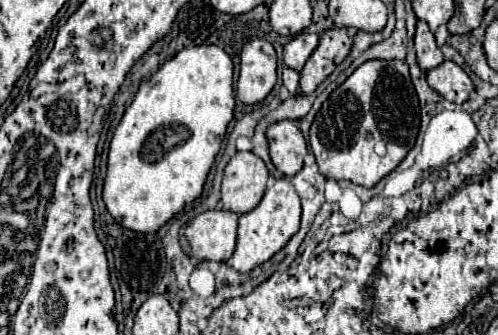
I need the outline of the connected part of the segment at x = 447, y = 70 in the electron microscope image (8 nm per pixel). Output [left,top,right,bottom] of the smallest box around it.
[427,61,473,105]

